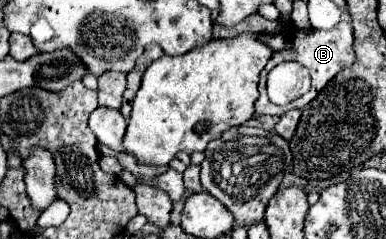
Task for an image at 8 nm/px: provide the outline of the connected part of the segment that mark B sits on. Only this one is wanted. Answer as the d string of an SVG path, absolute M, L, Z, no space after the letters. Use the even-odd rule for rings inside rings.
M339 23L333 30L297 30L293 24L289 24L289 30L293 32L293 42L295 42L295 50L281 50L281 52L275 52L273 54L273 58L267 62L267 66L263 68L263 72L261 72L261 80L259 80L259 100L257 100L257 104L255 104L255 112L257 114L277 114L277 116L281 116L281 114L285 114L287 110L291 110L291 108L299 108L299 110L303 110L321 90L323 90L323 86L335 76L335 74L339 74L343 68L347 68L347 66L351 66L353 62L355 62L355 52L353 52L353 27L351 23ZM289 60L293 60L293 62L299 62L299 64L303 64L307 70L309 70L309 74L311 74L311 90L303 96L303 98L297 98L297 100L293 100L291 104L287 104L287 106L277 106L270 102L269 98L267 98L267 92L265 92L265 80L267 80L267 74L277 66L277 64L281 64L281 62L289 62Z

